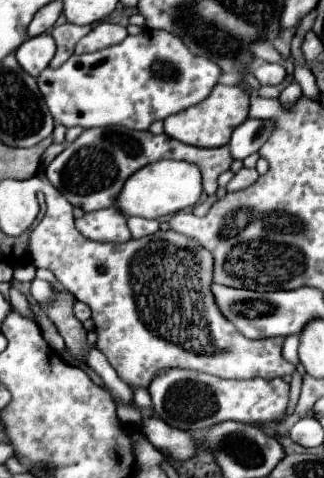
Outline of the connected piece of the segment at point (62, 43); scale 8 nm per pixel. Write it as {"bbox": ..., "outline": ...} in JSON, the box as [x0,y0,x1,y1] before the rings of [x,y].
{"bbox":[51,23,91,67],"outline":[[[65,23],[65,25],[59,25],[59,27],[53,27],[53,39],[57,43],[57,53],[53,57],[53,63],[51,67],[59,67],[61,63],[65,63],[67,57],[73,55],[73,49],[77,45],[77,41],[87,35],[91,31],[89,25],[73,25],[73,23]]]}

